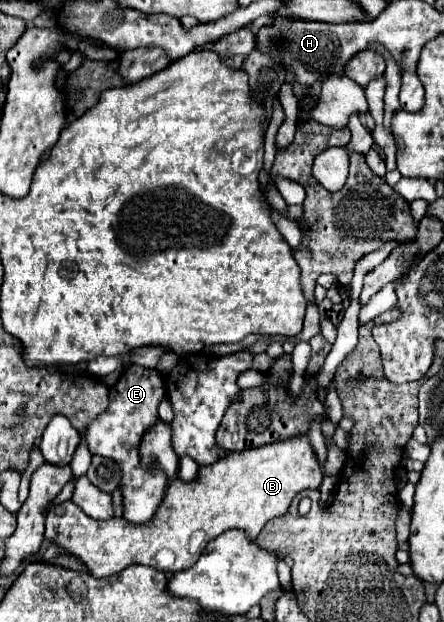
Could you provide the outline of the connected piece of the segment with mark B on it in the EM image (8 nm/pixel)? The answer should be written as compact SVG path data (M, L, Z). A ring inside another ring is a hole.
M305 435L305 439L271 443L257 451L227 453L217 463L201 467L197 481L173 481L157 515L145 525L125 523L123 517L95 521L85 517L73 501L65 501L47 511L45 539L75 555L97 579L117 575L129 565L148 565L175 573L193 567L205 545L229 529L241 529L251 541L257 539L263 525L283 515L297 493L319 489L321 481L321 465L313 457Z

